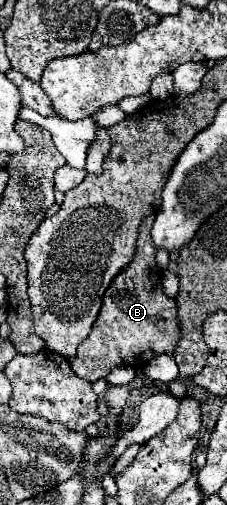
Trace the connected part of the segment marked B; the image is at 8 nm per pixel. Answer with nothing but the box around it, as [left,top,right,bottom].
[70,215,180,383]

